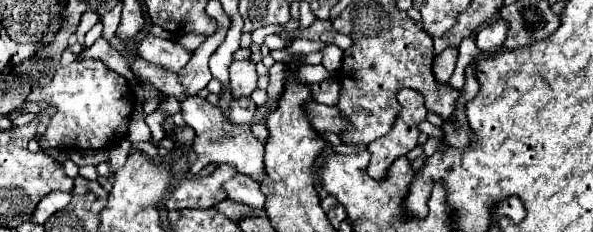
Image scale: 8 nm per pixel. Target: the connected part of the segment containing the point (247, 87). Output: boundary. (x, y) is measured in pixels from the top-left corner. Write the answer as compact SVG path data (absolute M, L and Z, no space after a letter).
M235 61L229 67L233 97L249 97L257 89L256 64L253 61Z

